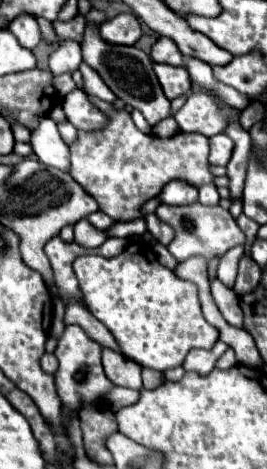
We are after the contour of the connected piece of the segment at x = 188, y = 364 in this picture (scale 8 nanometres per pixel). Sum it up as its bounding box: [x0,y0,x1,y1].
[182,340,228,375]

